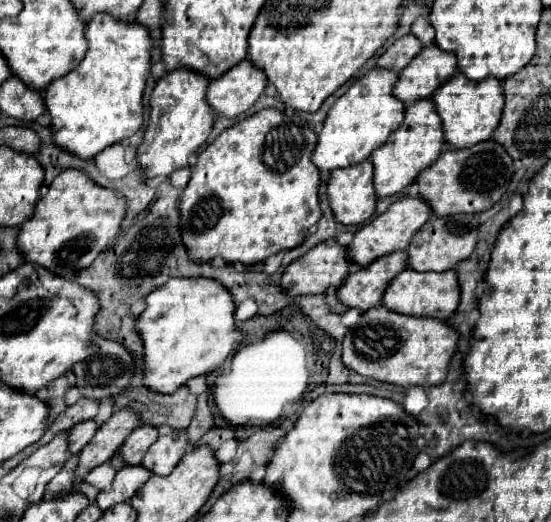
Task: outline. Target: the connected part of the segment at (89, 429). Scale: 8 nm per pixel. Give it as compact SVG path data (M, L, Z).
M83 421L79 425L75 425L71 431L69 431L69 439L67 439L67 451L71 455L79 453L95 435L95 431L99 429L99 425L95 421Z

